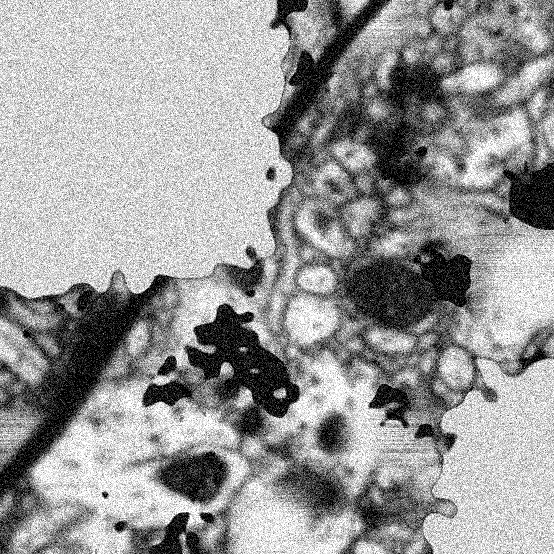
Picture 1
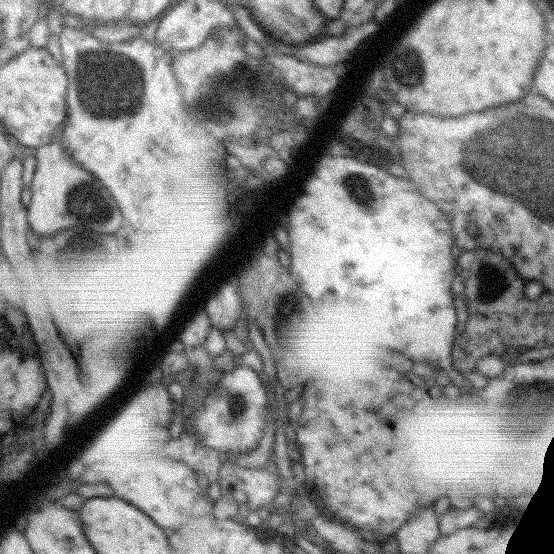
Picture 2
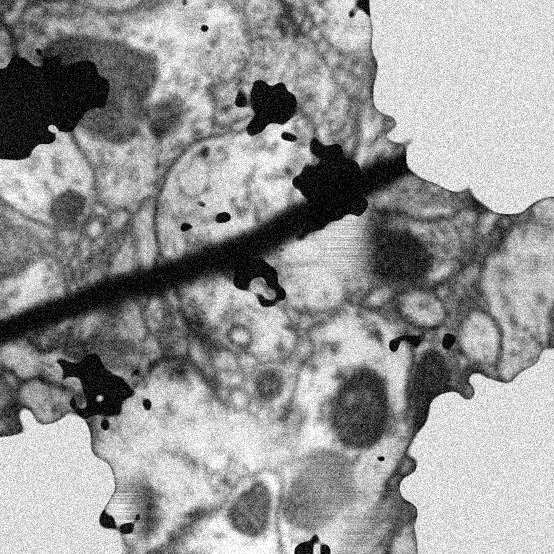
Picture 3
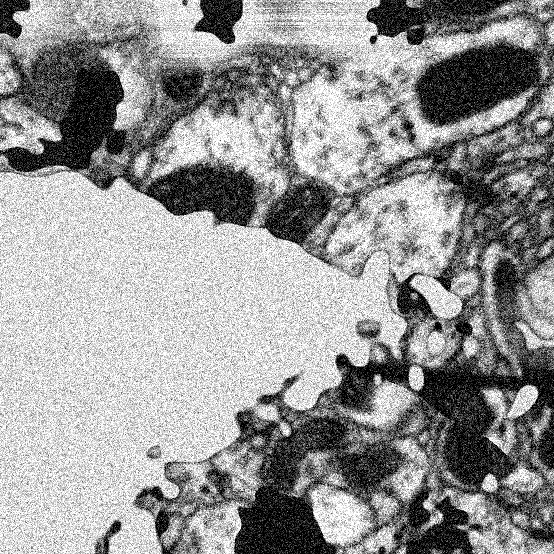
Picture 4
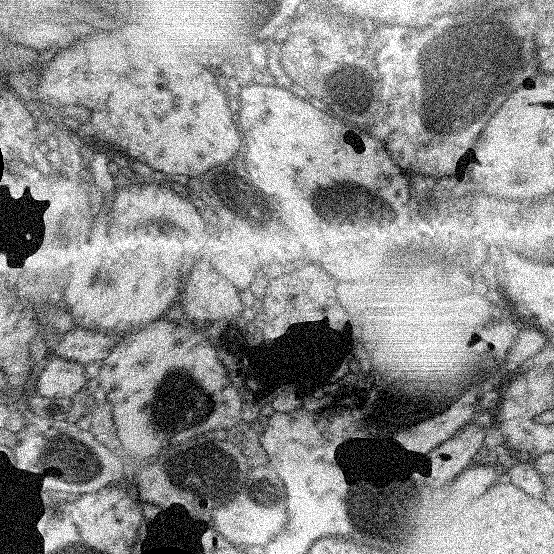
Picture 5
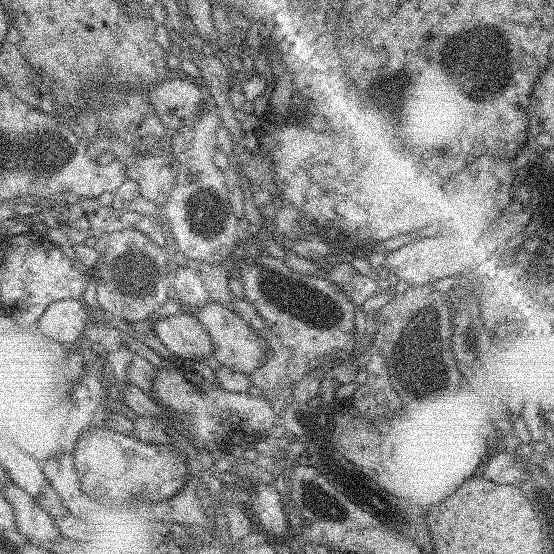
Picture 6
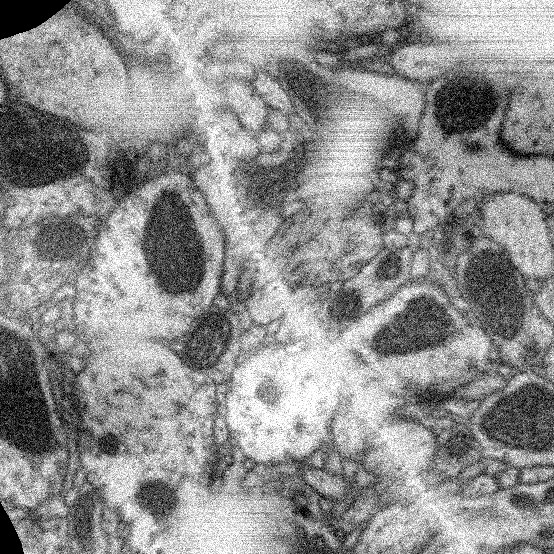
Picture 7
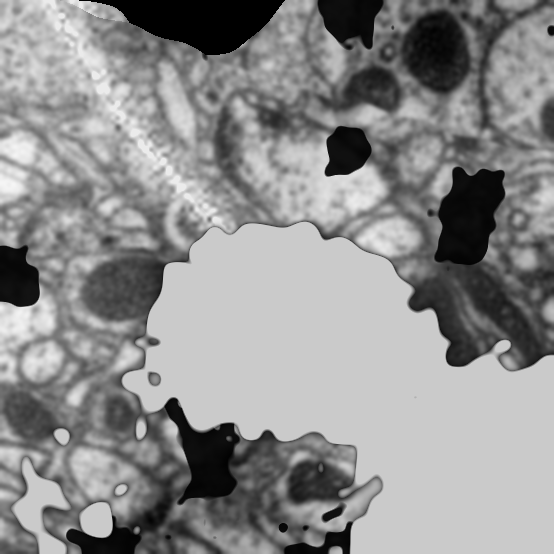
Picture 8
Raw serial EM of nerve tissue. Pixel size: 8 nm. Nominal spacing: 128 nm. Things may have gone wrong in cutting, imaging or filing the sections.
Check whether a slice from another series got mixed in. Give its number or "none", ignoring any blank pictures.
none

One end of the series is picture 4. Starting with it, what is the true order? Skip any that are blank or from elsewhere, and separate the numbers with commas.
4, 7, 5, 2, 3, 1, 8, 6

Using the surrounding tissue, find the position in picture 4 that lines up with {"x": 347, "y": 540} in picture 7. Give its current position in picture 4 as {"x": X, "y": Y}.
{"x": 542, "y": 247}

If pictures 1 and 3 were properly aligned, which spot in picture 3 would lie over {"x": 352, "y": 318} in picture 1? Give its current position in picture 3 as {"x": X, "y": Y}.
{"x": 355, "y": 285}

